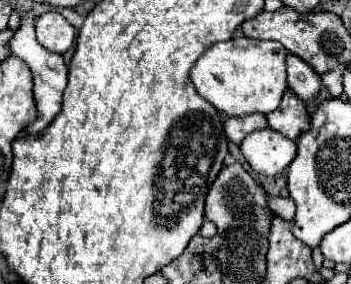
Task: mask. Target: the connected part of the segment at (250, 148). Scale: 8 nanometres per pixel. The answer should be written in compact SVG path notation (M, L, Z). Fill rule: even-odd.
M262 129L250 133L240 143L240 151L256 173L274 177L284 173L284 169L294 161L298 149L292 139L286 139L278 131Z

